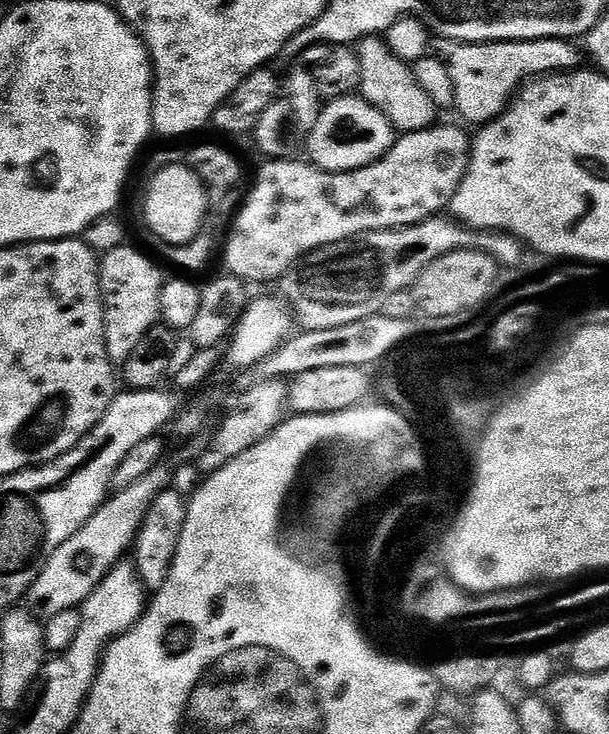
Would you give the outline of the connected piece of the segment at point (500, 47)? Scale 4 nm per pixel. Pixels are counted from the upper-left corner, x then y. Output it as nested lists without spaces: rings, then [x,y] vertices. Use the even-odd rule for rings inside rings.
[[[553,38],[551,40],[518,40],[511,45],[512,48],[512,70],[507,72],[504,68],[492,69],[492,56],[496,60],[500,60],[504,56],[505,45],[500,42],[493,43],[491,47],[488,44],[474,44],[471,45],[468,52],[452,52],[446,56],[446,63],[448,66],[448,74],[452,79],[452,85],[456,91],[456,103],[454,105],[455,111],[460,111],[462,115],[468,120],[473,120],[476,126],[483,126],[491,124],[493,120],[501,115],[500,106],[503,103],[509,103],[513,97],[514,89],[512,87],[512,80],[540,78],[545,74],[556,74],[561,70],[576,70],[581,67],[580,52],[575,48],[573,41],[568,38],[559,40],[560,38]]]

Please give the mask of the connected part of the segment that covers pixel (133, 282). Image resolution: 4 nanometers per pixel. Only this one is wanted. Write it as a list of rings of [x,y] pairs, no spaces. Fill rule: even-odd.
[[[118,247],[107,253],[102,260],[102,280],[106,285],[107,304],[104,314],[104,337],[108,356],[114,362],[130,359],[160,316],[160,272],[142,253],[128,247]]]

